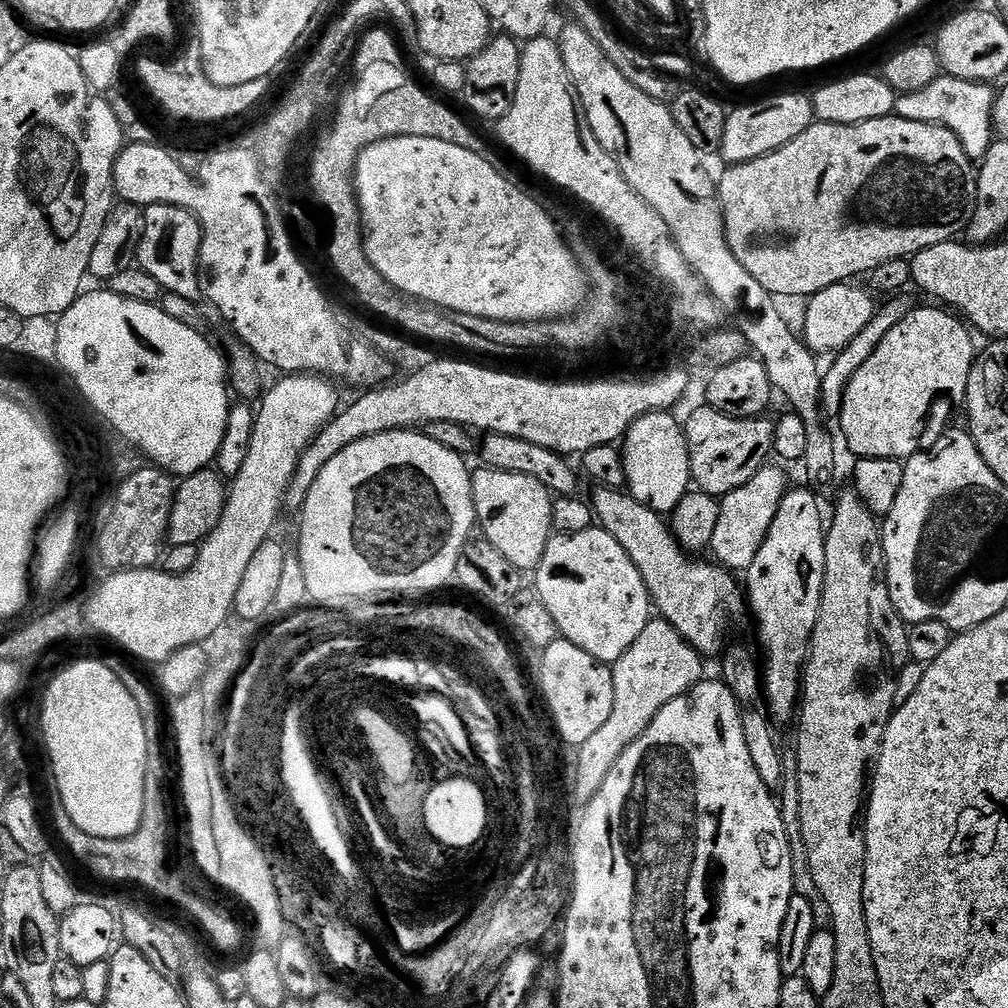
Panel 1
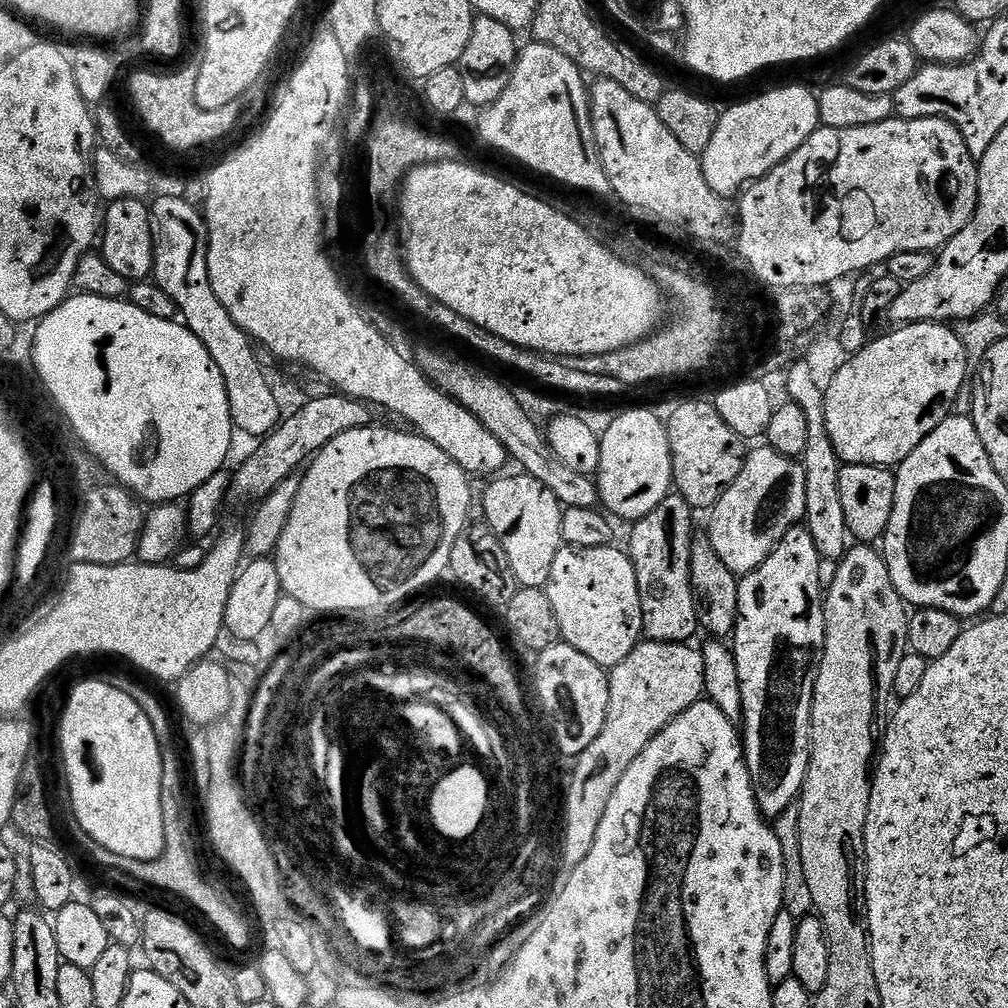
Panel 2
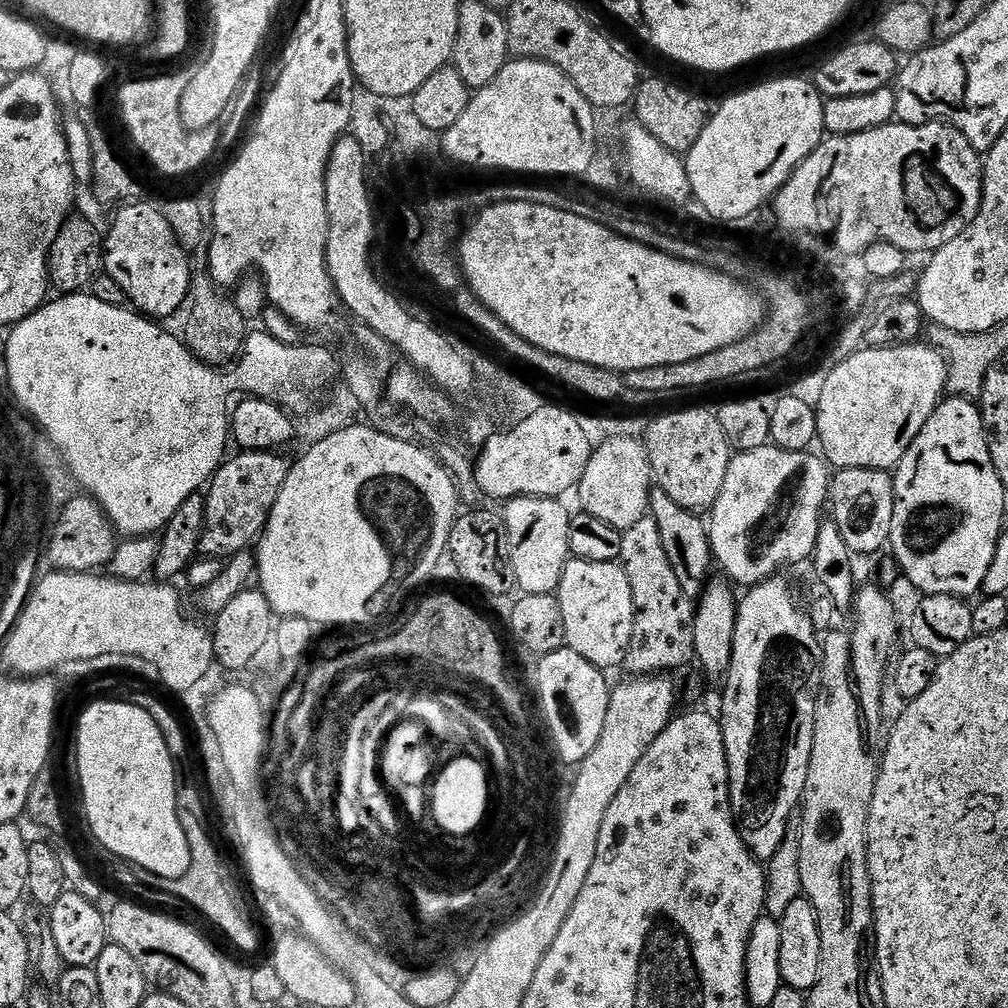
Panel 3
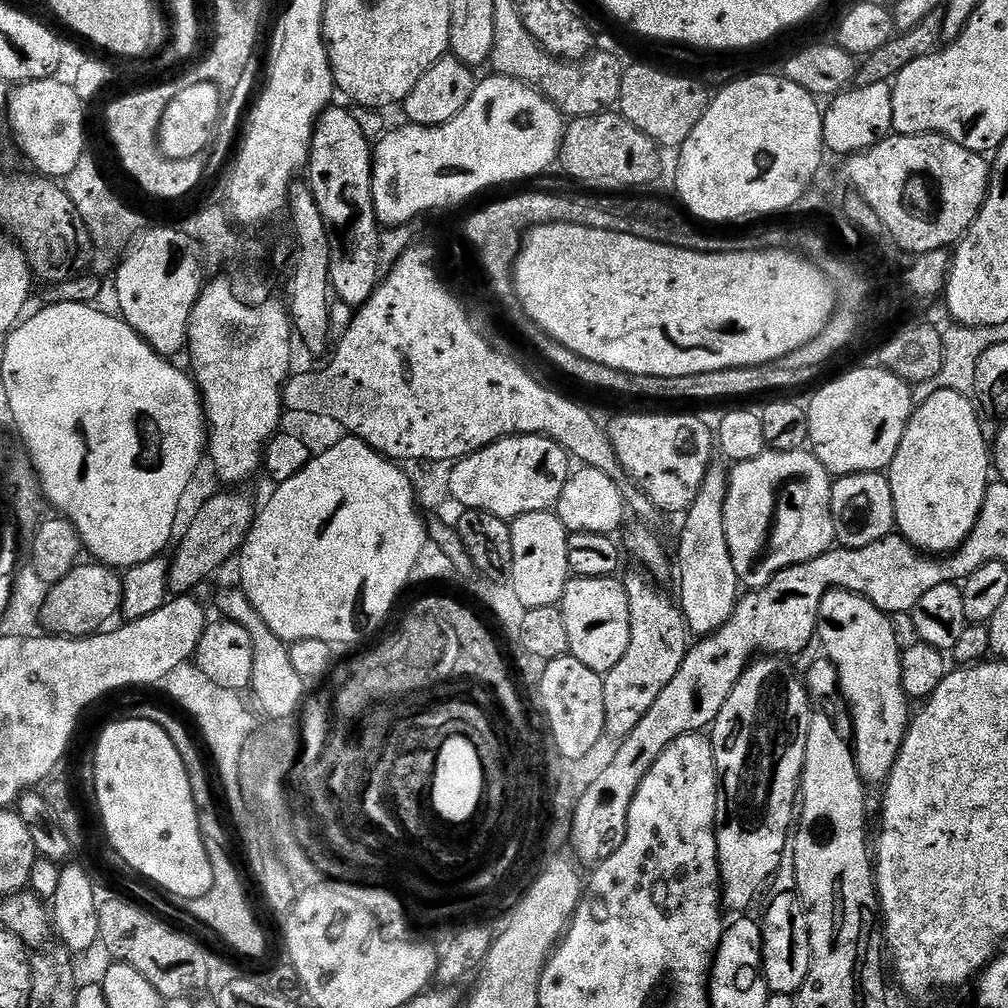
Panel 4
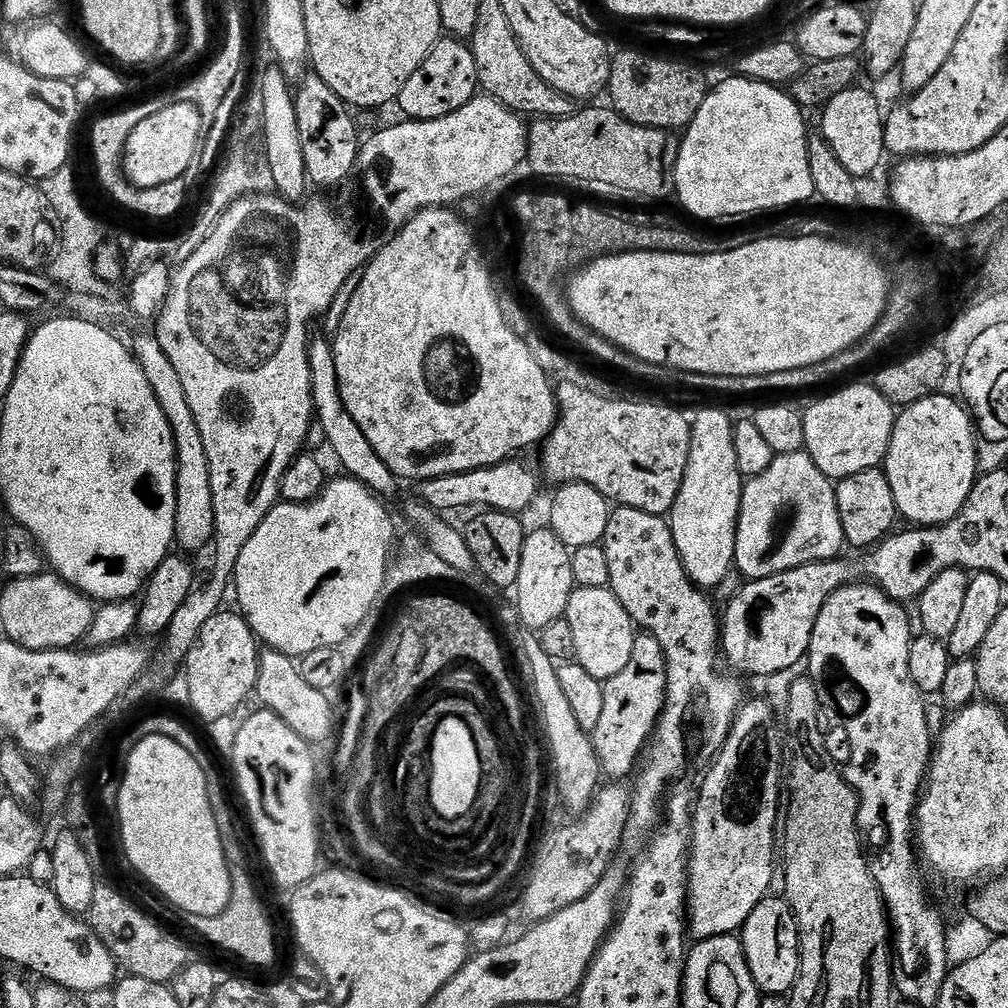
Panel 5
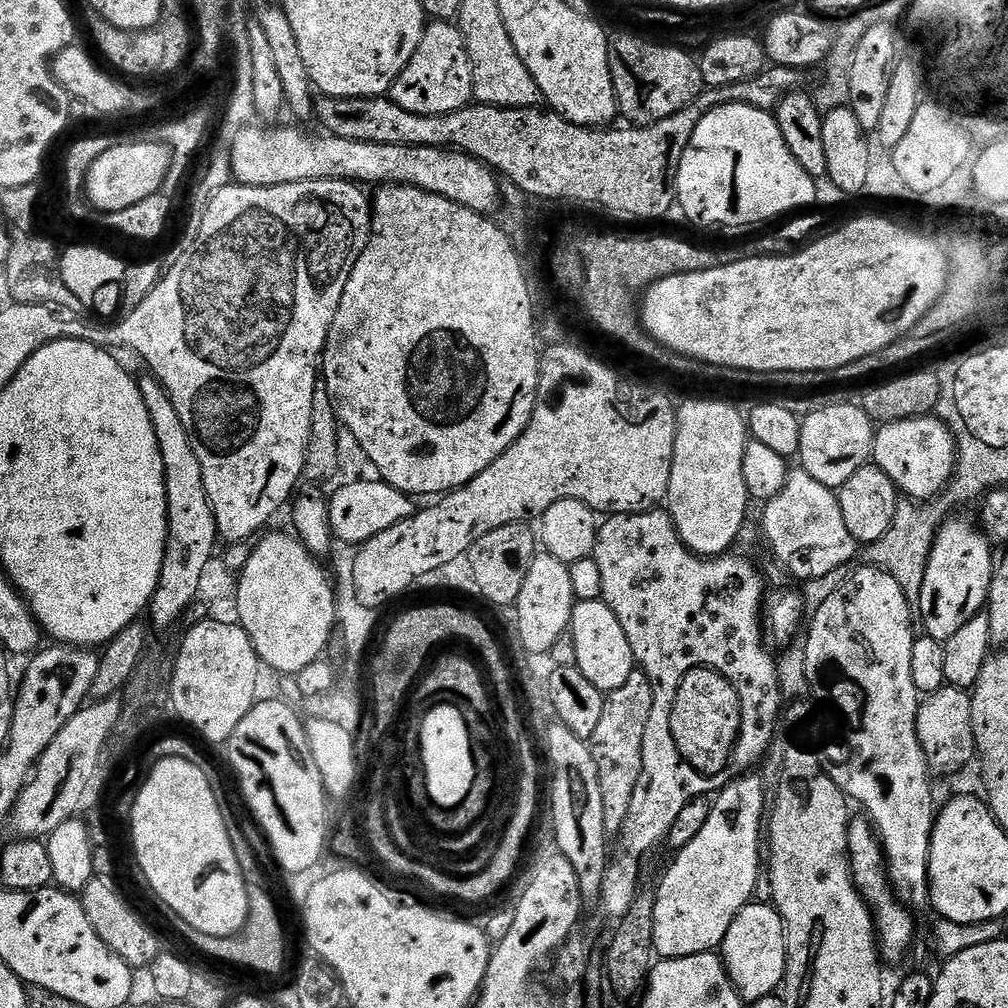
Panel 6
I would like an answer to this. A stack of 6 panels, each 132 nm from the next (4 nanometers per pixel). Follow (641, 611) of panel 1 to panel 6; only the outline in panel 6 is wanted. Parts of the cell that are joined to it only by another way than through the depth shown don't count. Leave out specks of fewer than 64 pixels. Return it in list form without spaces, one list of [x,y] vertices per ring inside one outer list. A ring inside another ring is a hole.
[[[603,599],[582,600],[576,603],[572,611],[572,627],[574,650],[578,650],[576,667],[587,680],[594,682],[598,690],[605,694],[618,690],[630,678],[637,667],[636,659],[632,656],[630,642],[626,642],[626,630],[622,630],[622,622],[614,618],[614,610],[605,604]]]

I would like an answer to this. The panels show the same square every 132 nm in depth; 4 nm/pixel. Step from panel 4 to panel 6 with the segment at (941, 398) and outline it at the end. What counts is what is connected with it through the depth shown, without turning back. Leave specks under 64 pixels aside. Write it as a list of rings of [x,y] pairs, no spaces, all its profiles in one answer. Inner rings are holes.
[[[935,415],[890,422],[876,428],[872,460],[896,484],[907,499],[923,502],[934,499],[951,482],[956,469],[956,439]]]

